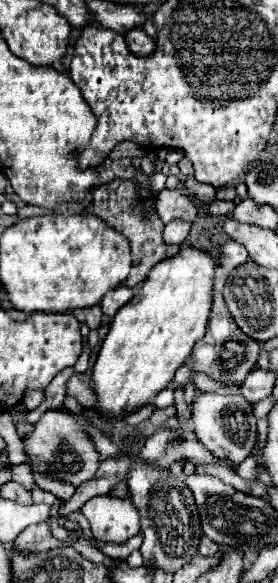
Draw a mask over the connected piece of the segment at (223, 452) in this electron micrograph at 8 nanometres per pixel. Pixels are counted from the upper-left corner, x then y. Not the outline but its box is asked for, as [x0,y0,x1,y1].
[190,391,256,463]

